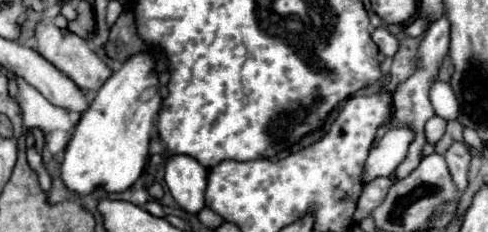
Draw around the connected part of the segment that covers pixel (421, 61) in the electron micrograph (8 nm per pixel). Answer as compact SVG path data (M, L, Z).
M439 17L423 35L423 41L419 43L419 51L417 51L417 71L405 81L401 83L395 93L393 93L393 103L397 107L397 113L395 113L395 121L399 127L409 127L413 131L413 141L407 149L407 155L405 159L399 163L399 167L395 169L395 175L397 179L405 179L423 159L421 155L421 149L427 145L427 137L425 137L425 123L435 115L433 107L431 107L431 101L429 101L429 89L431 85L435 83L437 79L437 73L439 73L439 67L445 59L449 51L449 31L447 31L447 19Z

